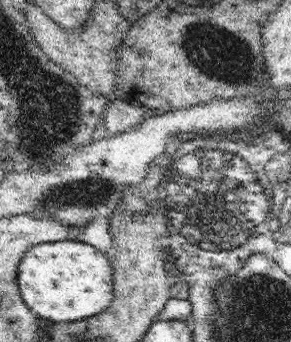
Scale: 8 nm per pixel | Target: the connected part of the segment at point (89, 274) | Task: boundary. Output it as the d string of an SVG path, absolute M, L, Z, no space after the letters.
M80 240L48 241L30 247L18 265L18 287L26 305L39 318L54 323L77 323L78 319L105 311L113 301L113 269L107 254Z

